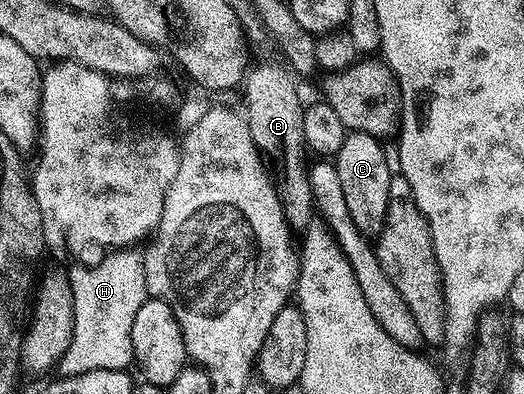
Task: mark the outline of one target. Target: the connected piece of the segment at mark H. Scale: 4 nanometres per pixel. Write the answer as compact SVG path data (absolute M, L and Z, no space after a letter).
M116 249L105 254L101 263L93 267L76 267L68 271L68 280L74 293L74 329L72 340L58 364L61 376L81 375L90 373L94 369L114 369L122 371L133 362L132 357L132 330L134 329L134 316L138 309L142 309L144 300L149 298L144 272L144 257L136 249Z

